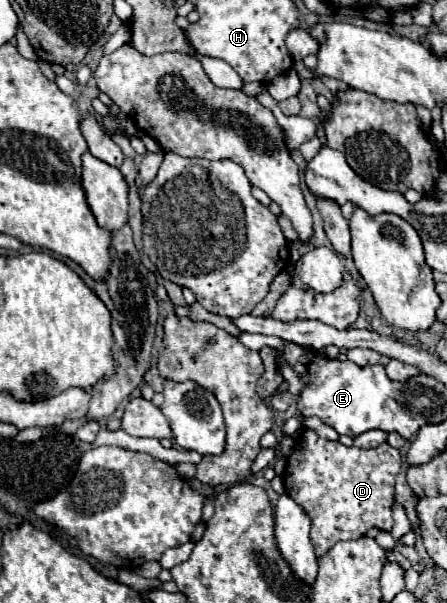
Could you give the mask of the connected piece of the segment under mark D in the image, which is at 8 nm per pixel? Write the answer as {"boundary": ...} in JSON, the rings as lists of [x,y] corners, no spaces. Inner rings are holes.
{"boundary":[[[303,430],[303,434],[295,444],[293,454],[287,458],[283,484],[285,484],[285,492],[305,510],[305,514],[311,520],[311,544],[319,558],[327,554],[337,542],[357,540],[373,526],[387,532],[391,530],[393,516],[389,512],[389,500],[393,498],[395,476],[399,474],[399,470],[401,470],[399,450],[389,446],[387,442],[377,448],[361,450],[355,446],[343,446],[341,442],[319,438],[313,430]]]}

